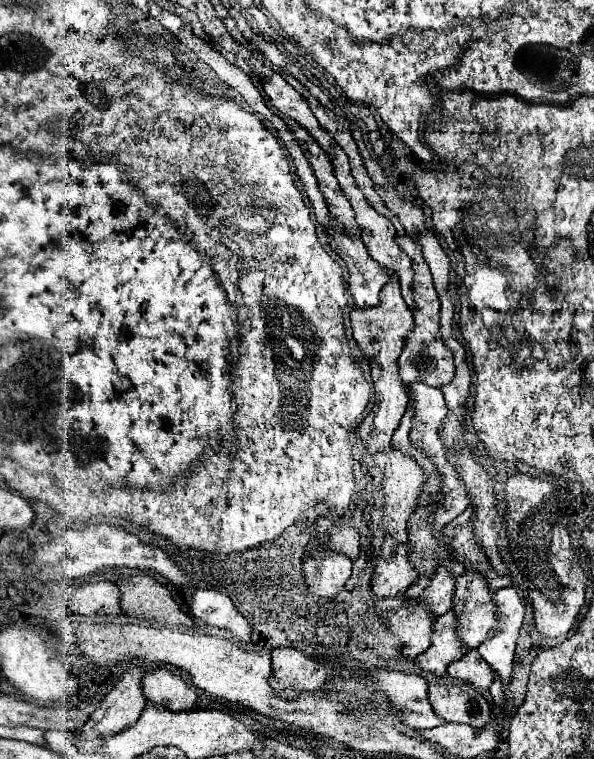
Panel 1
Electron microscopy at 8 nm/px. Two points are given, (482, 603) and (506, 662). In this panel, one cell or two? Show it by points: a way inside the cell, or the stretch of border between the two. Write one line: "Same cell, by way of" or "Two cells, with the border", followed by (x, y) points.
Two cells, with the border (477, 649), (480, 644), (483, 644), (485, 639), (490, 638), (498, 630), (498, 616), (497, 608), (494, 604), (494, 594)

